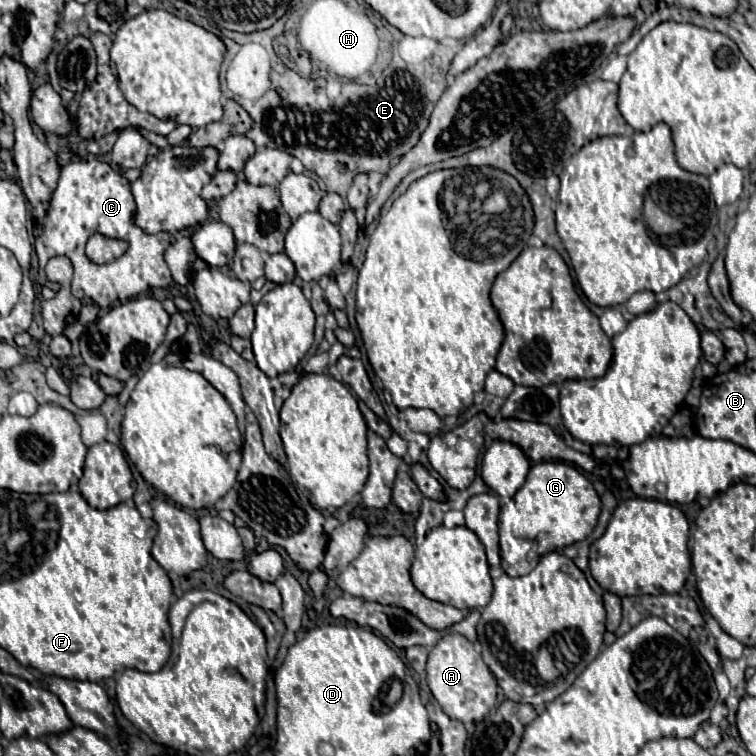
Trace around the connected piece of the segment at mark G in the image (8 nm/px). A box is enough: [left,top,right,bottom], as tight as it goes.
[499,462,601,576]

